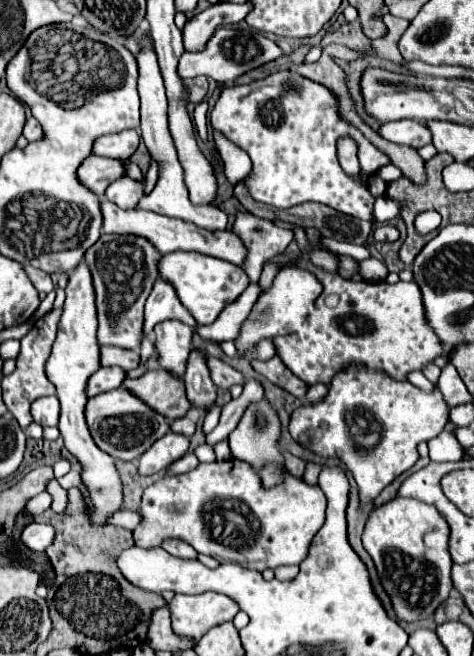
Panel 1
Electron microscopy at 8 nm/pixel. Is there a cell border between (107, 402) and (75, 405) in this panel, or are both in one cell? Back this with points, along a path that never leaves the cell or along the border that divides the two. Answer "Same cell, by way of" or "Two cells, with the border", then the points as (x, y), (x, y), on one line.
Two cells, with the border (89, 398), (85, 408), (85, 418), (91, 436), (95, 444), (103, 452), (107, 452), (107, 454), (114, 457), (114, 459)

